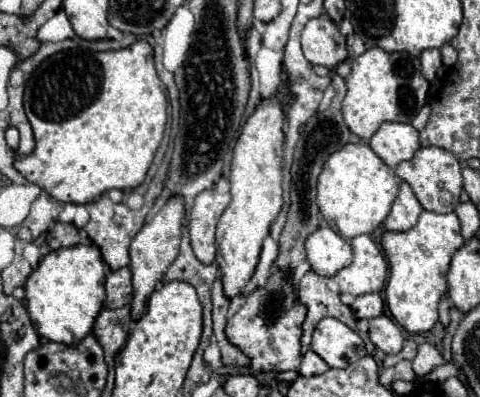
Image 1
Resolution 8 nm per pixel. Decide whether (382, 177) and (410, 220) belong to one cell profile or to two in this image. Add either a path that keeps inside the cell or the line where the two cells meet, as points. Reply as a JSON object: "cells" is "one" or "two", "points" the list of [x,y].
{"cells":"two","points":[[381,228],[385,218],[391,212],[395,198],[398,196],[400,190],[399,180]]}

